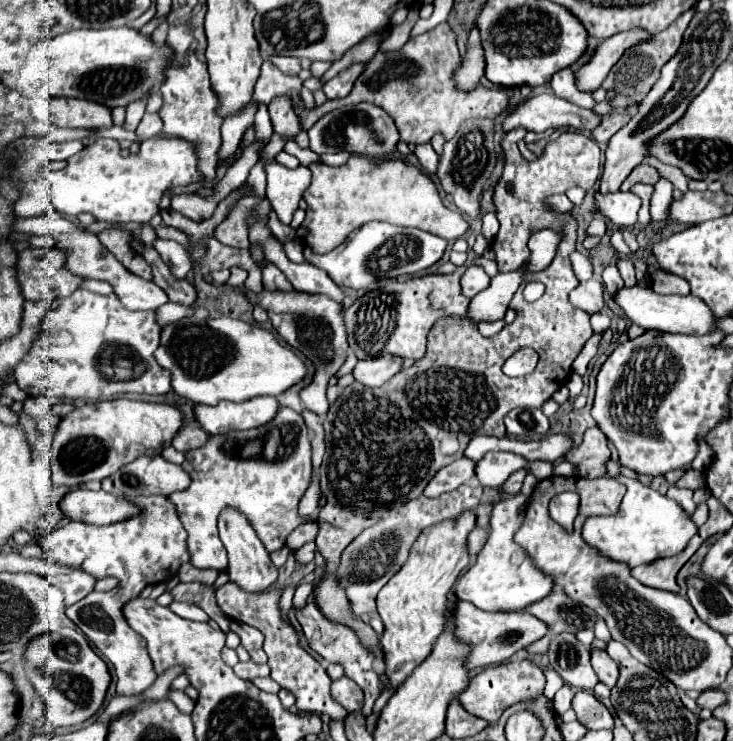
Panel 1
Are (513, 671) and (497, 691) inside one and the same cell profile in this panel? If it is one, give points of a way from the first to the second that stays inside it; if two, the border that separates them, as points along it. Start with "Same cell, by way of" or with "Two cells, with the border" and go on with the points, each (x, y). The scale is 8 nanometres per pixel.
Same cell, by way of (506, 682)

